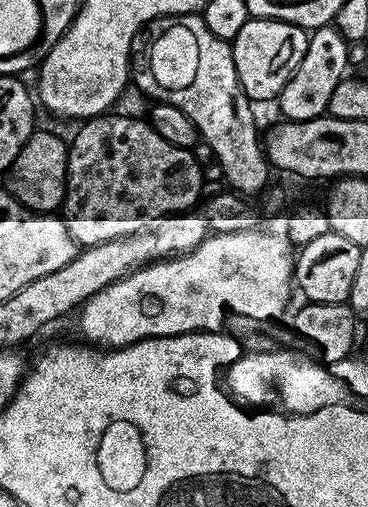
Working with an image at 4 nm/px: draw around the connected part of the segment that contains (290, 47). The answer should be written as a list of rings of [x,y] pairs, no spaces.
[[[250,18],[242,29],[233,37],[231,47],[235,74],[241,83],[241,89],[250,101],[269,100],[280,96],[283,86],[295,74],[303,54],[307,54],[310,33],[304,28],[288,24],[282,20]]]

